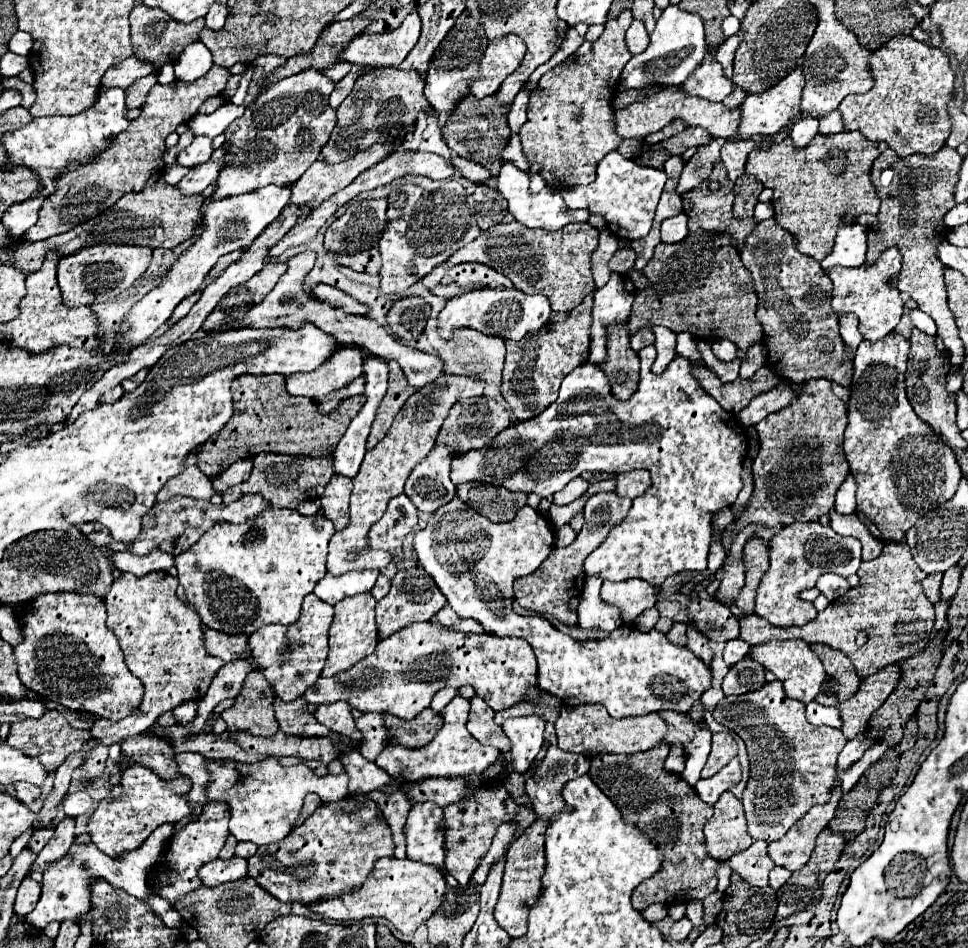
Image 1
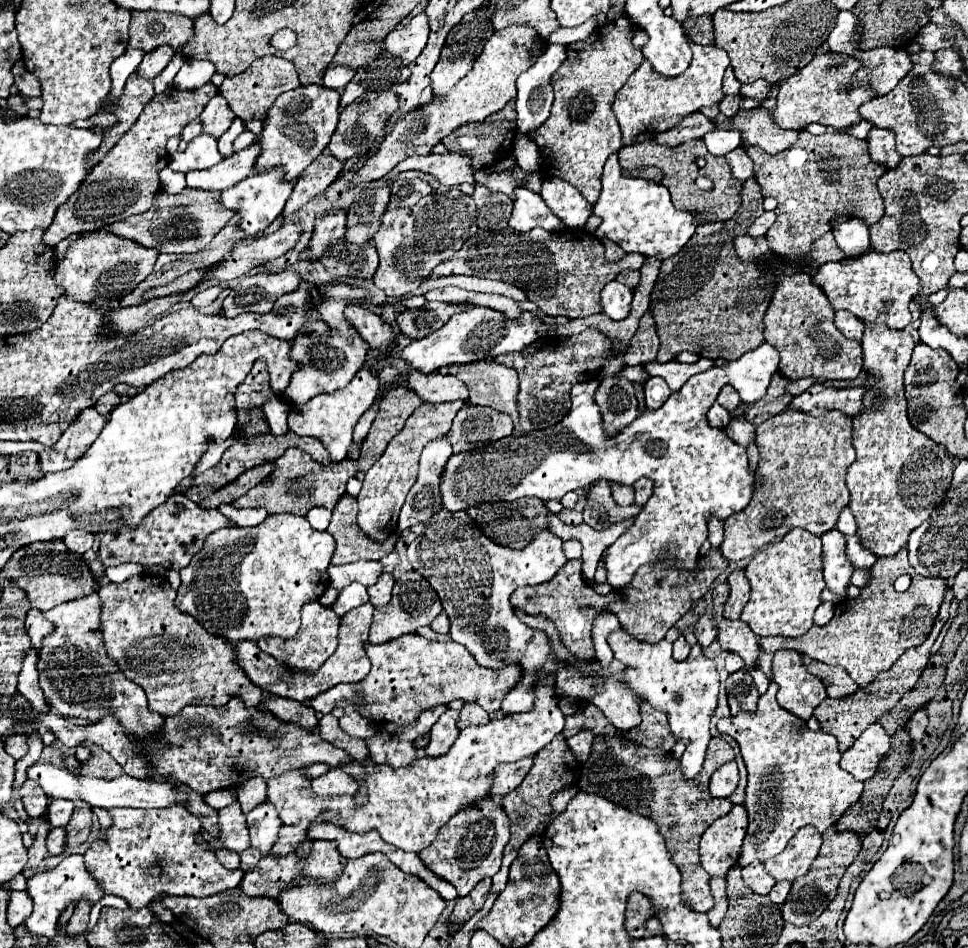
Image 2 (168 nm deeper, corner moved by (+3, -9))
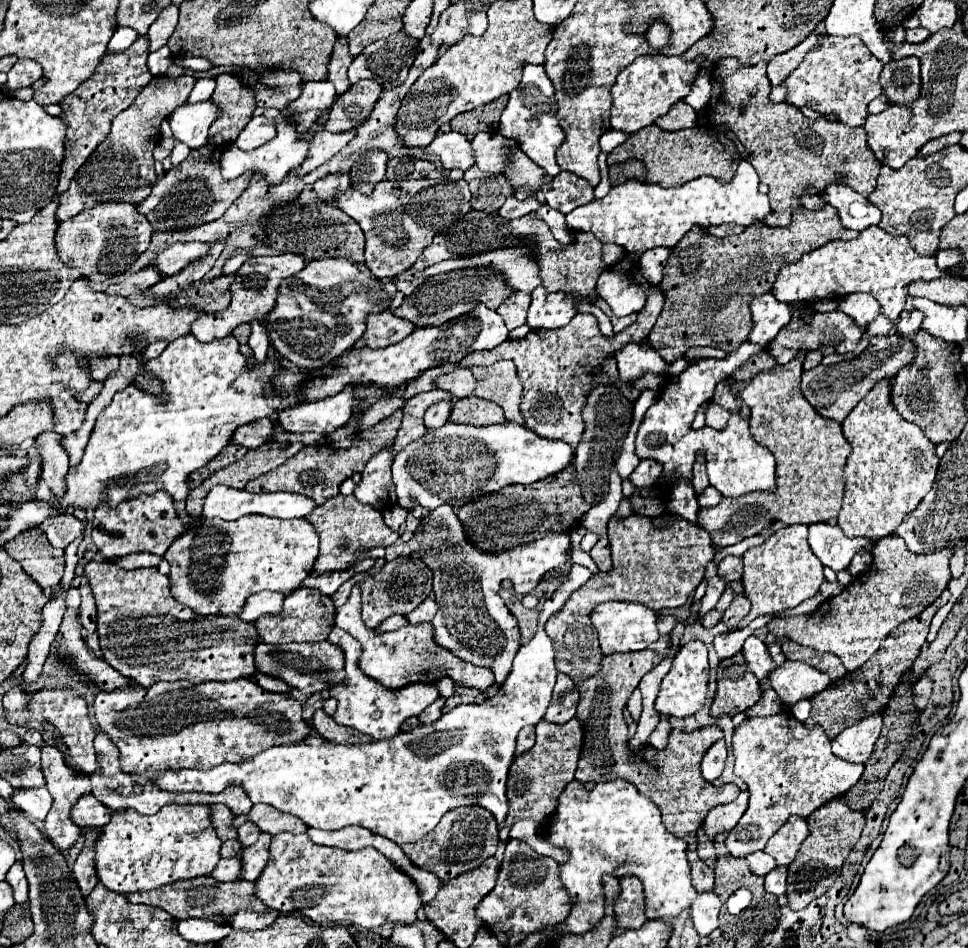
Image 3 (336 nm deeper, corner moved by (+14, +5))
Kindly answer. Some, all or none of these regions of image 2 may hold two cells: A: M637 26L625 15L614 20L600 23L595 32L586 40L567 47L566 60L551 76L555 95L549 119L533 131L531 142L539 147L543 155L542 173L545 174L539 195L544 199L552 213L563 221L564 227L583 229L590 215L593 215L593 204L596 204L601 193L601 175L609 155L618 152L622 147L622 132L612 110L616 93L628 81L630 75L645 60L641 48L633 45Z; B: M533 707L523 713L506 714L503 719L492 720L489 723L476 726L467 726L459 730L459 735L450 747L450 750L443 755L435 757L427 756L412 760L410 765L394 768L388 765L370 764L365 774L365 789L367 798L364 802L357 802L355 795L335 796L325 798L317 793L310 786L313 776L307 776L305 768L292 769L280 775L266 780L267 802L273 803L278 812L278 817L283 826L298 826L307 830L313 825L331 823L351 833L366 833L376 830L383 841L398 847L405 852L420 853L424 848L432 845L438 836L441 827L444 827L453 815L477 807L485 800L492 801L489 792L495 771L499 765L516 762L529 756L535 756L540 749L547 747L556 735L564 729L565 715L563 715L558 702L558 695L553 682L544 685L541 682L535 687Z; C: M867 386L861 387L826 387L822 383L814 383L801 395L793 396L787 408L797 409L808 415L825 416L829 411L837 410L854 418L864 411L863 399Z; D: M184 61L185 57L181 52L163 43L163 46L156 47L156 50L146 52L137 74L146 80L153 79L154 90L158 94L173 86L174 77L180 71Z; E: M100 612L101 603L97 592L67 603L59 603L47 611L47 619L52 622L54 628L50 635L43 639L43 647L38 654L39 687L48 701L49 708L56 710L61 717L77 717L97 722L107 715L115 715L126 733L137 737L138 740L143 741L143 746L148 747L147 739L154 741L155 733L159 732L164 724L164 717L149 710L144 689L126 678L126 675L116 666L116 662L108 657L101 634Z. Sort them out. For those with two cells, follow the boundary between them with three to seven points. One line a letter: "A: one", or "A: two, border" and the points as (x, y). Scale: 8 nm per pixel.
A: two, border (546, 177), (557, 177), (569, 182), (592, 204)
B: one
C: one
D: two, border (177, 52), (166, 66), (153, 80)
E: one

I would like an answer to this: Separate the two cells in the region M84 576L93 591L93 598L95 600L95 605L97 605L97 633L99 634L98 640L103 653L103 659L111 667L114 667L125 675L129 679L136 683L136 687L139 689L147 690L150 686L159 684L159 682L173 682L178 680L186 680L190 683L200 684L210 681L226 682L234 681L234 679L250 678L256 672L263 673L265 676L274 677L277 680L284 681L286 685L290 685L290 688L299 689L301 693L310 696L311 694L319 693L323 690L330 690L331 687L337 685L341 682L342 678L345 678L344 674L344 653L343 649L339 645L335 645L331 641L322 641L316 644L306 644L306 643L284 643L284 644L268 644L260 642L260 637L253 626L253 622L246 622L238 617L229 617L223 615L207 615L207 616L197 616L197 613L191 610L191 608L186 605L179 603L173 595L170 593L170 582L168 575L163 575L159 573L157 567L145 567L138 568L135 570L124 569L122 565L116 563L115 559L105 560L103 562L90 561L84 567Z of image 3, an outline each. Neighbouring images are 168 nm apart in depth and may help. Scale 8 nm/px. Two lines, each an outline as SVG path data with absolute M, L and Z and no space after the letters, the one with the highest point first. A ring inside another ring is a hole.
M112 559L103 562L92 560L87 562L84 569L85 579L93 591L92 599L97 605L97 633L103 659L133 680L137 688L147 690L159 682L178 680L194 684L234 681L250 678L257 672L254 646L260 643L260 637L253 622L223 615L197 616L191 608L182 605L171 595L170 579L168 575L159 573L157 567L128 570Z
M328 640L316 644L260 642L254 646L254 660L258 673L284 681L290 688L299 689L307 696L330 690L345 678L344 657L343 649Z

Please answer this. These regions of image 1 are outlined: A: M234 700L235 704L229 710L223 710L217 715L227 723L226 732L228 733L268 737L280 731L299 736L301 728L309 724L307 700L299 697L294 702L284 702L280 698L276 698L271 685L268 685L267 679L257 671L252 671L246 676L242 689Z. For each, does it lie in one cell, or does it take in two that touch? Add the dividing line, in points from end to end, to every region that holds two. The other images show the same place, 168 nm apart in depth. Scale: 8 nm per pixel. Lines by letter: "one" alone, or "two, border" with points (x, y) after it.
A: two, border (275, 697), (273, 712), (279, 730)

